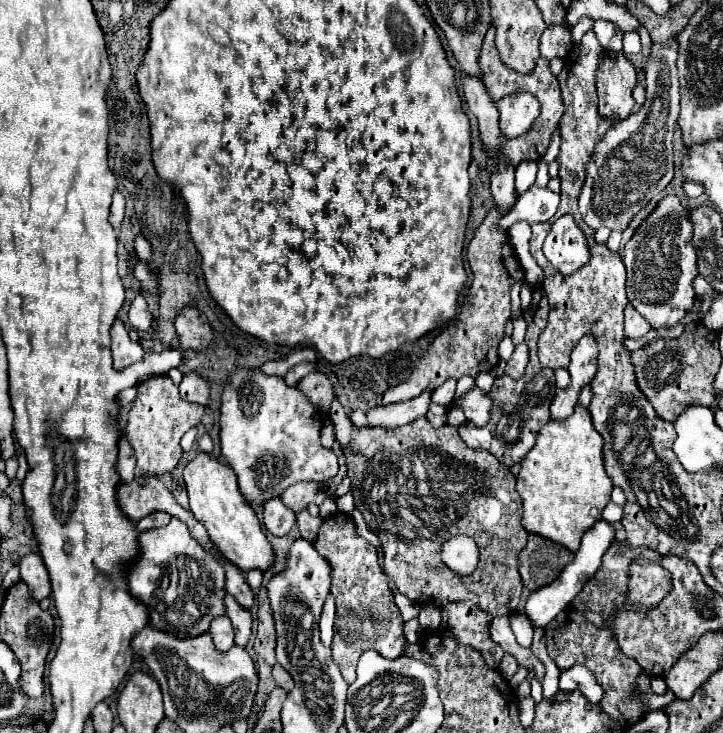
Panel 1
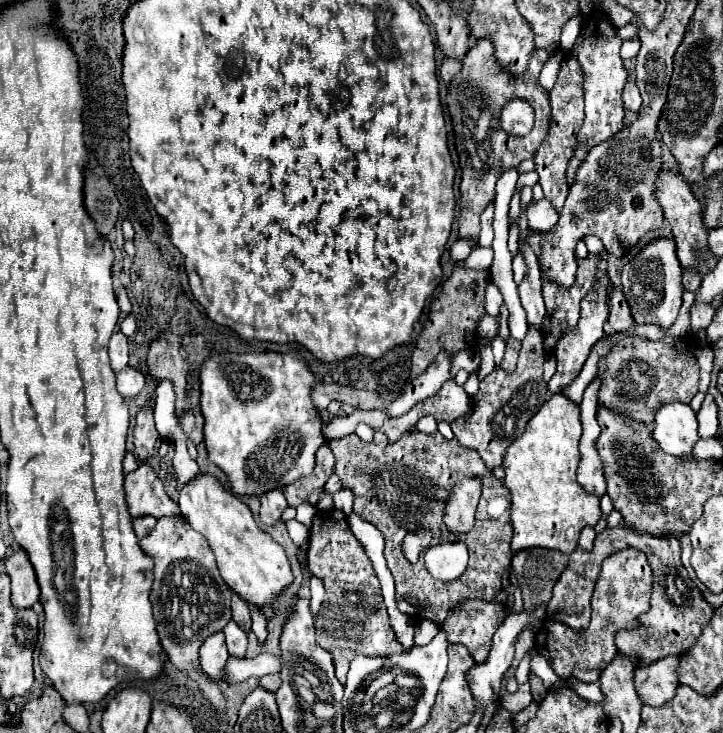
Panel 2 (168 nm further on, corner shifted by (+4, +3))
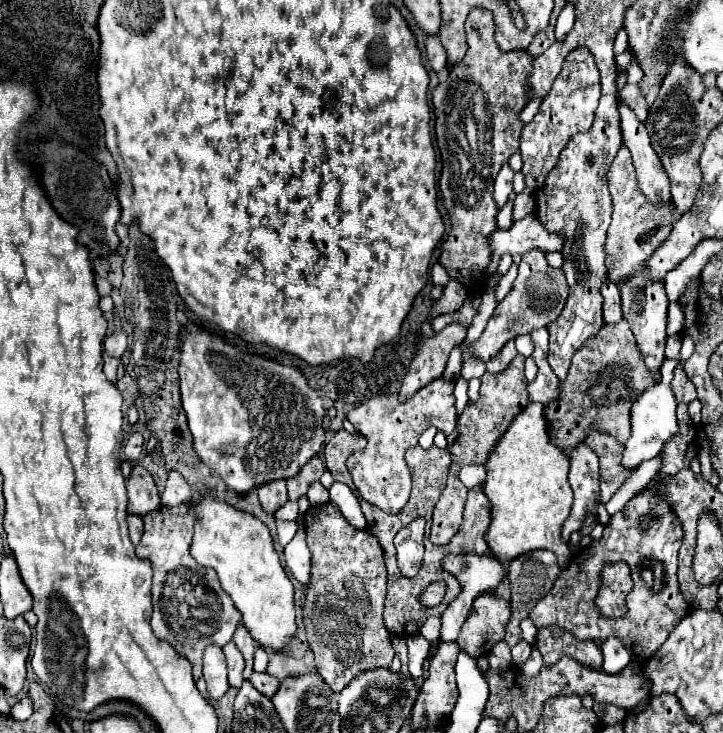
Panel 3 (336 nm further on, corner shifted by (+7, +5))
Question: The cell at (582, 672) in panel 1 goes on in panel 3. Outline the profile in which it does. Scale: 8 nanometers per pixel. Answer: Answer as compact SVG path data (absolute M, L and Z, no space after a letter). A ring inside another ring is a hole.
M611 637L601 643L603 651L603 671L605 673L619 673L623 667L631 663L631 653L623 647L617 637Z

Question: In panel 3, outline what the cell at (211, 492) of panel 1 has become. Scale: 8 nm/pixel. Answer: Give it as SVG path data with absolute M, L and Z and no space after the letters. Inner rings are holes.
M203 495L195 503L195 537L191 545L191 555L197 563L213 567L221 581L223 591L233 599L243 615L243 625L249 629L251 637L273 651L279 651L295 635L295 601L293 583L289 581L279 555L273 547L273 539L265 523L257 517L231 507L225 501L217 501Z

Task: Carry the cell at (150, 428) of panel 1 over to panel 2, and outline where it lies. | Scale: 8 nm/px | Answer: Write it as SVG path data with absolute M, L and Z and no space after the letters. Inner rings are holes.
M144 407L142 411L138 411L136 415L136 427L134 427L134 447L136 447L136 457L146 461L148 457L152 457L152 453L158 447L158 431L154 427L154 419L152 419L152 409Z

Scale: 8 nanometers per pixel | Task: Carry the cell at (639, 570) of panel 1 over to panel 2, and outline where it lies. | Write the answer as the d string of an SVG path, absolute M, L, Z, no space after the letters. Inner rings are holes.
M624 549L618 551L614 555L610 555L608 559L604 559L602 563L602 571L598 575L598 581L594 585L594 595L592 595L592 623L584 633L576 633L572 629L568 629L566 625L560 625L556 621L546 621L540 631L536 633L536 651L546 657L546 661L550 663L550 667L560 675L560 677L576 677L578 681L590 683L596 681L598 675L604 671L606 663L612 661L612 657L618 653L616 645L614 645L614 635L618 629L622 627L636 627L640 625L640 615L648 611L648 597L652 593L652 571L648 569L648 559L644 557L644 553L636 551L636 549Z

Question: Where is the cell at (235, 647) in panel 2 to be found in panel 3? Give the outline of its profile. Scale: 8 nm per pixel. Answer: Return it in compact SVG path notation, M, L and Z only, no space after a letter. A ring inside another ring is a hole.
M229 641L223 647L223 653L227 657L227 669L229 669L229 685L231 687L241 687L243 683L243 669L245 669L245 659L241 655L241 651L237 651L237 645L233 641Z

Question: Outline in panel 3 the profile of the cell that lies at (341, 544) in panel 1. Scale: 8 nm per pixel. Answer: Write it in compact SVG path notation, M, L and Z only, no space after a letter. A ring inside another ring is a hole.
M333 503L311 507L305 513L305 527L313 565L311 585L305 591L303 623L319 675L339 693L357 673L389 667L393 657L389 631L383 623L387 593L383 549L373 533L349 525Z

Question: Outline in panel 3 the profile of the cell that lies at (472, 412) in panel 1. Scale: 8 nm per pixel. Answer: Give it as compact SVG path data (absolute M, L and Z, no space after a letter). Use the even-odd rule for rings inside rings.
M439 377L405 403L399 403L397 395L381 395L357 405L347 413L347 419L353 423L353 427L367 439L365 451L359 455L351 455L347 461L349 473L363 499L389 513L401 511L411 493L411 473L403 455L409 447L417 445L421 433L429 425L435 425L447 435L455 431L457 409L453 387L453 383L447 383L443 377Z

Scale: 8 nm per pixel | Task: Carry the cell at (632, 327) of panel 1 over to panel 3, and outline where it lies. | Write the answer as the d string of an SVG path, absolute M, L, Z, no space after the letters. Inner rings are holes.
M605 281L601 285L601 295L603 295L603 319L605 319L605 323L621 321L623 313L621 313L619 287L613 281Z

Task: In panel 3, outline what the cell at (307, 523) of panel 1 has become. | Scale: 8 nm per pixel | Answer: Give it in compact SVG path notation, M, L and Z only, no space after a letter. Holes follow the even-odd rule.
M287 501L287 503L275 513L275 519L279 519L279 521L295 521L295 519L297 519L297 513L299 513L297 503Z

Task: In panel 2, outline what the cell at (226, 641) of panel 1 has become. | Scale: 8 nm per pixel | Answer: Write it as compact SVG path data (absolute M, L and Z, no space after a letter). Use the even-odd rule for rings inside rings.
M214 633L200 647L200 667L212 681L222 681L226 661L228 661L228 651L224 645L224 635Z

